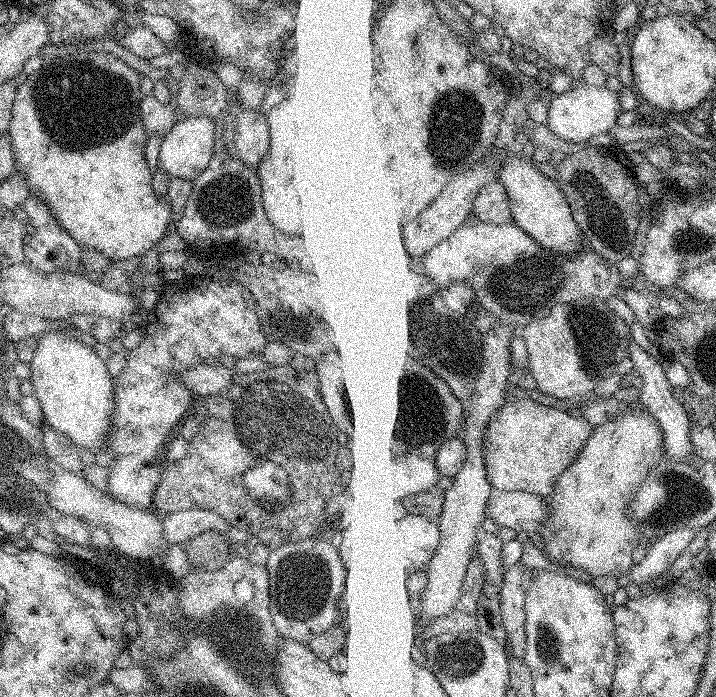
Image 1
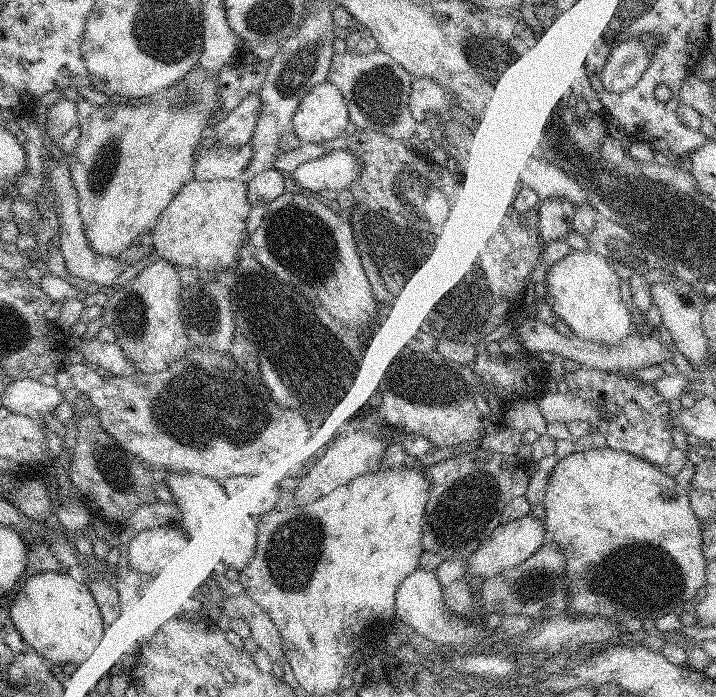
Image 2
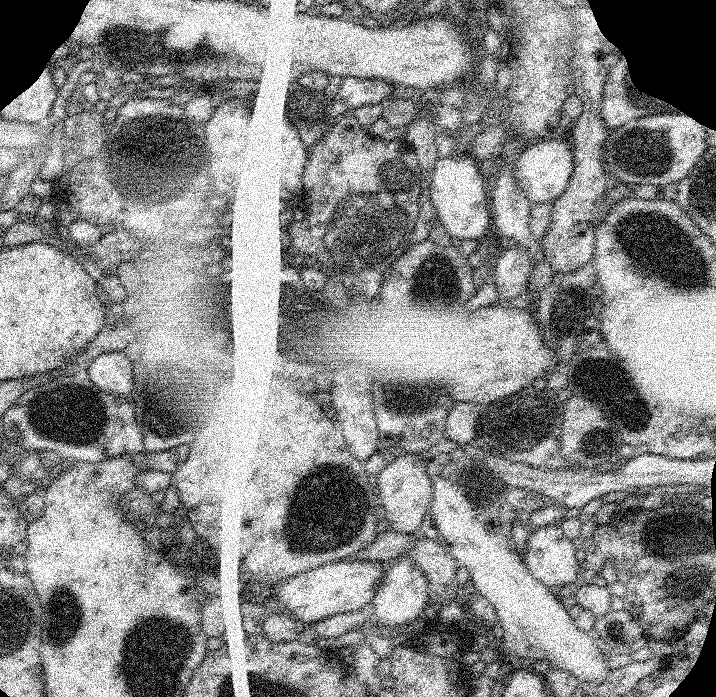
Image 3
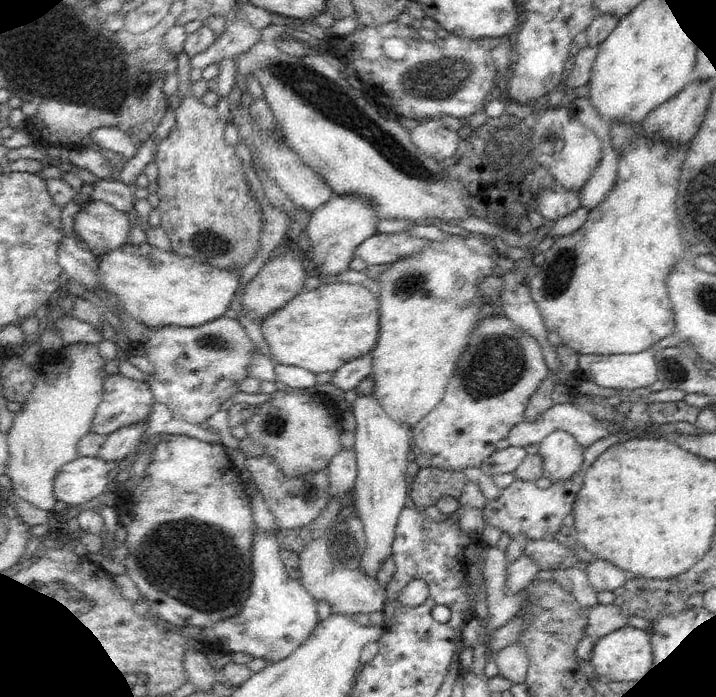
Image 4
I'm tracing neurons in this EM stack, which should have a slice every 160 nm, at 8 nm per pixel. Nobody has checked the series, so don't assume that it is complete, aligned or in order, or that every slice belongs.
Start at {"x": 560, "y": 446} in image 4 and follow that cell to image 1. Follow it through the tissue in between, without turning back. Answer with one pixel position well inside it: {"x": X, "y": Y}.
{"x": 187, "y": 148}

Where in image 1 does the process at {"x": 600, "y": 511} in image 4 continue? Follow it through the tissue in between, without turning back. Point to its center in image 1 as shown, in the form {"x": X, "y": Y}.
{"x": 78, "y": 141}

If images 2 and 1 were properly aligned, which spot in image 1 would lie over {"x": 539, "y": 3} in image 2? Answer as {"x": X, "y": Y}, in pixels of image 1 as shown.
{"x": 133, "y": 685}

